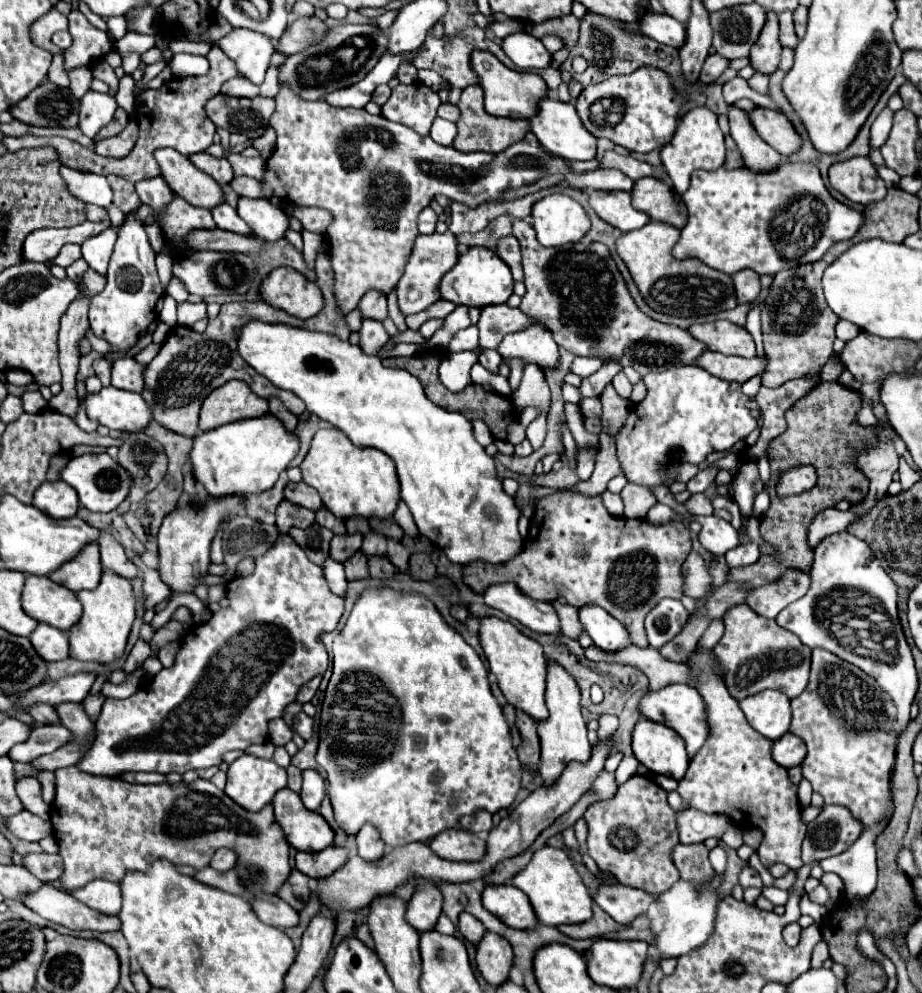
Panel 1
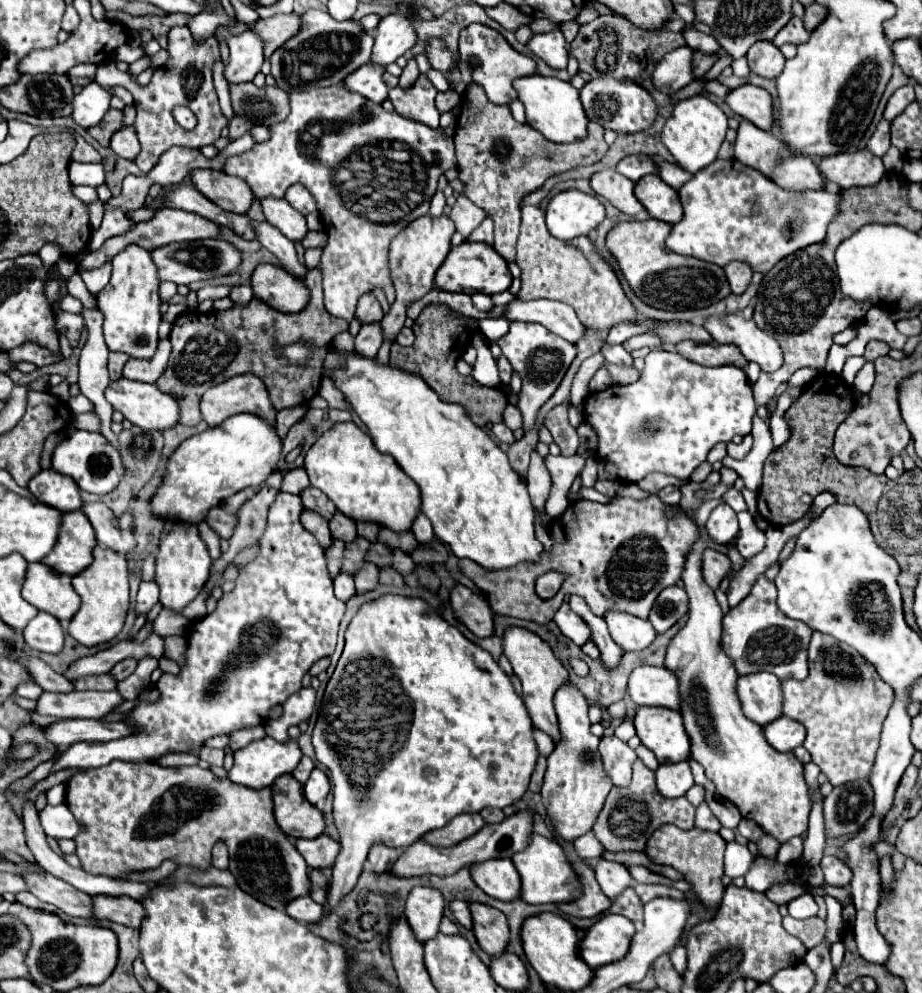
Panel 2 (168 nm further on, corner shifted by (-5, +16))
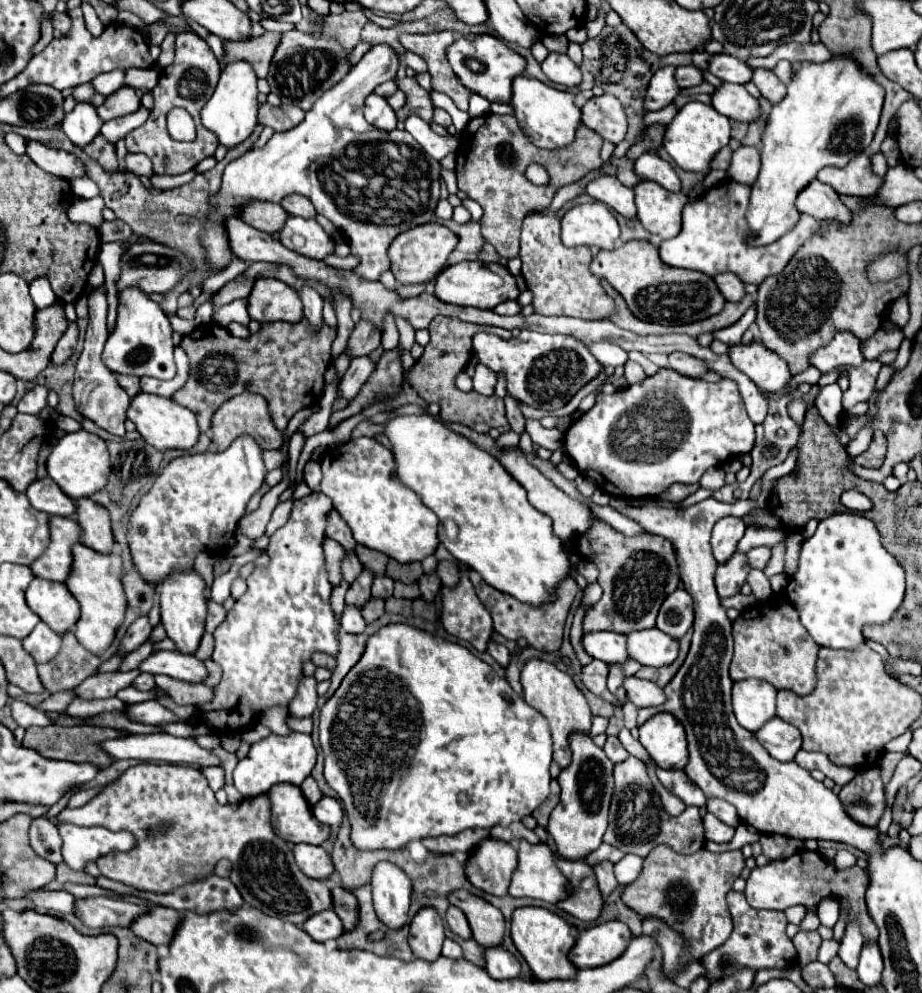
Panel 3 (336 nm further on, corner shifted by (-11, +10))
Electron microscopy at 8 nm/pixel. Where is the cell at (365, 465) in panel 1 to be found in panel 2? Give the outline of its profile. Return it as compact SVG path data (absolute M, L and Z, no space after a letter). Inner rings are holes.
M336 422L326 430L306 452L304 468L310 484L326 492L336 508L354 520L372 520L402 532L420 512L420 492L414 480L398 468L390 454L378 452L370 436L354 422Z

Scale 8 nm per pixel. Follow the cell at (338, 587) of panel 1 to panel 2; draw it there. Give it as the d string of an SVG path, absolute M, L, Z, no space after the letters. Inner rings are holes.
M340 572L336 578L334 578L334 592L336 592L336 596L340 598L340 600L348 600L350 596L354 596L354 576L352 574L348 574L348 572Z

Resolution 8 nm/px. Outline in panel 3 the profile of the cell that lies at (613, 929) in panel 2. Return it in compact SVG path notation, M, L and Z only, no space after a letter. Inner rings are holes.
M618 920L600 922L578 936L568 958L576 968L604 966L616 960L616 956L620 956L626 950L630 938L632 936L626 924Z

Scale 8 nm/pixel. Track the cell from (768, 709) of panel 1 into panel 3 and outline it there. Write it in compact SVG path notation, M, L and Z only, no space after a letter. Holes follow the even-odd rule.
M758 678L734 682L732 708L742 728L756 732L764 722L776 716L776 688Z

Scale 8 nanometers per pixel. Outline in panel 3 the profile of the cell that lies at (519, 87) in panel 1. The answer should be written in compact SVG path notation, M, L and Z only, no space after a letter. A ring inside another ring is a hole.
M488 34L476 36L472 40L460 38L452 42L446 50L446 56L456 78L460 78L460 84L490 102L510 102L512 80L526 68L526 60L520 54L510 50L502 40Z

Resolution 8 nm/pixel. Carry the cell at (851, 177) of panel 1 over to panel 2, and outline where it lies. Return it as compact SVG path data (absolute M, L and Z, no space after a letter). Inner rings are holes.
M870 150L834 154L822 160L820 170L844 190L854 186L874 186L886 174L882 160Z

